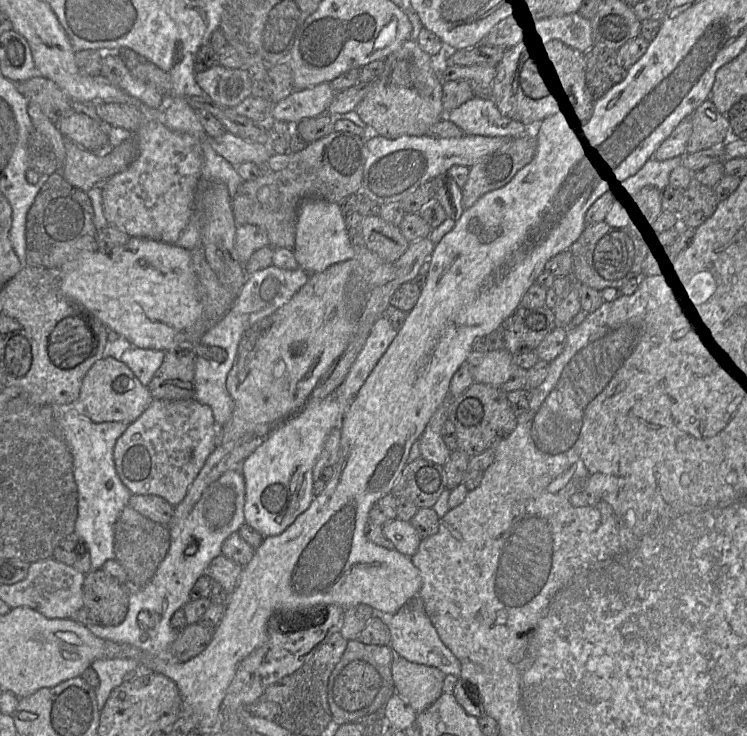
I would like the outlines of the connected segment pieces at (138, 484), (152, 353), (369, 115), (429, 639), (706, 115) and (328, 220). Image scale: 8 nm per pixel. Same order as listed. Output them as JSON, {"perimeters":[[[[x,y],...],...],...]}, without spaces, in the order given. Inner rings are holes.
{"perimeters":[[[[195,398],[154,399],[117,439],[114,462],[117,474],[131,494],[157,495],[173,507],[186,493],[218,445],[218,427],[210,406]]],[[[132,346],[126,349],[120,357],[139,381],[148,386],[155,372],[161,366],[165,351],[154,349],[143,349]]],[[[409,39],[384,61],[383,73],[372,82],[372,88],[355,111],[379,136],[396,139],[401,136],[426,135],[432,125],[446,117],[437,58],[424,52],[417,41]]],[[[419,595],[408,601],[397,613],[385,617],[391,633],[390,647],[396,657],[403,657],[413,663],[435,667],[446,675],[460,677],[461,664],[440,639],[435,626],[425,612],[423,600]]],[[[710,96],[691,115],[693,132],[686,151],[697,152],[724,143],[731,136],[728,113],[719,111]]],[[[307,198],[300,202],[293,252],[299,267],[309,274],[323,272],[334,264],[354,257],[356,248],[347,233],[344,215],[338,203],[318,198]]]]}

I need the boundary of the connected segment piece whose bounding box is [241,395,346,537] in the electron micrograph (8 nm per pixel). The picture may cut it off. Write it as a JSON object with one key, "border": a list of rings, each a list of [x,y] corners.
{"border":[[[334,395],[305,403],[300,413],[275,429],[242,463],[245,523],[264,537],[281,534],[315,498],[313,469],[331,430],[340,427],[346,408]]]}

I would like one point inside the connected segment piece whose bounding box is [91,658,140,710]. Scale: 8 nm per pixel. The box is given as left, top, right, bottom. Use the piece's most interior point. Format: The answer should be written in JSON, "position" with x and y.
{"position":[111,672]}

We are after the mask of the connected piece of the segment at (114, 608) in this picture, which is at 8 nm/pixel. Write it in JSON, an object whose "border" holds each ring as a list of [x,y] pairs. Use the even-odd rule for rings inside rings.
{"border":[[[102,569],[91,570],[85,574],[83,583],[84,608],[94,616],[96,623],[103,626],[116,626],[126,618],[129,606],[131,587],[118,581]]]}

